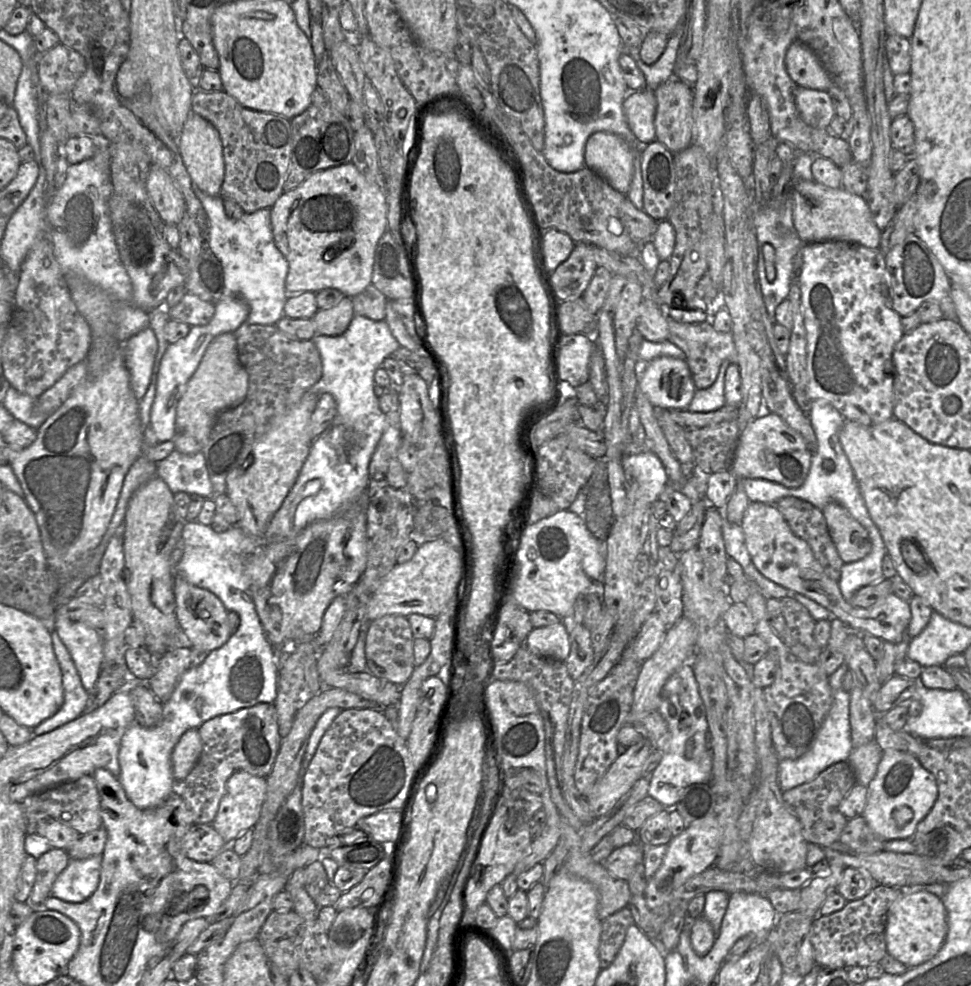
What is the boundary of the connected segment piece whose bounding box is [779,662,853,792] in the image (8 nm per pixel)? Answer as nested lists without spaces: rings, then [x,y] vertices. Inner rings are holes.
[[[843,662],[829,677],[833,693],[833,704],[810,749],[798,759],[780,760],[779,786],[782,792],[811,782],[831,765],[848,760],[853,750],[850,726],[850,692],[842,688],[842,679],[848,670],[848,665]]]

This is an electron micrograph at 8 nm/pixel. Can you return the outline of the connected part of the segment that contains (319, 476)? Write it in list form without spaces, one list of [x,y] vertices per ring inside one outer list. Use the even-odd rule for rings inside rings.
[[[355,314],[347,330],[339,336],[315,335],[312,342],[320,352],[323,373],[319,381],[321,392],[331,393],[337,402],[337,414],[331,425],[313,442],[310,453],[295,484],[319,483],[314,496],[303,498],[296,507],[292,526],[305,528],[314,521],[325,520],[344,513],[354,502],[364,498],[369,483],[369,465],[372,455],[387,426],[387,414],[381,411],[379,399],[374,393],[374,374],[383,361],[392,355],[399,343],[390,331],[386,321],[374,321]]]

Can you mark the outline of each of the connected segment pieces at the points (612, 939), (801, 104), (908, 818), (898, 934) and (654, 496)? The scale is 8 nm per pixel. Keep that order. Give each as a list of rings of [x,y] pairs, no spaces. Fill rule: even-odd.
[[[625,907],[602,921],[602,933],[599,946],[601,969],[607,969],[620,951],[626,932],[634,923],[632,913]]]
[[[798,86],[795,101],[801,118],[811,127],[827,128],[836,115],[827,91]]]
[[[893,749],[884,751],[876,775],[867,788],[867,802],[862,816],[885,841],[912,838],[938,796],[935,777],[921,765],[918,758]]]
[[[906,888],[901,889],[902,895],[887,912],[885,937],[887,952],[909,969],[929,961],[938,953],[946,939],[948,921],[941,898],[926,890],[907,893]]]
[[[652,451],[636,455],[625,455],[621,459],[622,467],[632,481],[638,483],[649,503],[654,504],[668,488],[670,480],[659,457]]]

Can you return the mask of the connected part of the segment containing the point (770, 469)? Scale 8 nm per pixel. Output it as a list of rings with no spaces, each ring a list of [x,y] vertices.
[[[767,409],[741,429],[729,471],[737,479],[762,478],[788,488],[800,487],[809,472],[812,454],[803,436]]]

